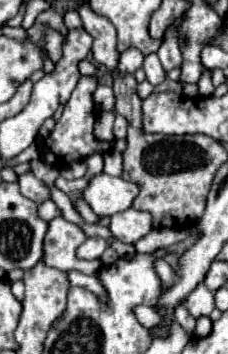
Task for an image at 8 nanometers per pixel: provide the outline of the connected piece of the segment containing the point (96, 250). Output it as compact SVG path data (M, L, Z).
M88 237L80 247L78 247L78 257L80 259L100 259L100 255L104 253L104 249L108 247L106 239L102 237Z

